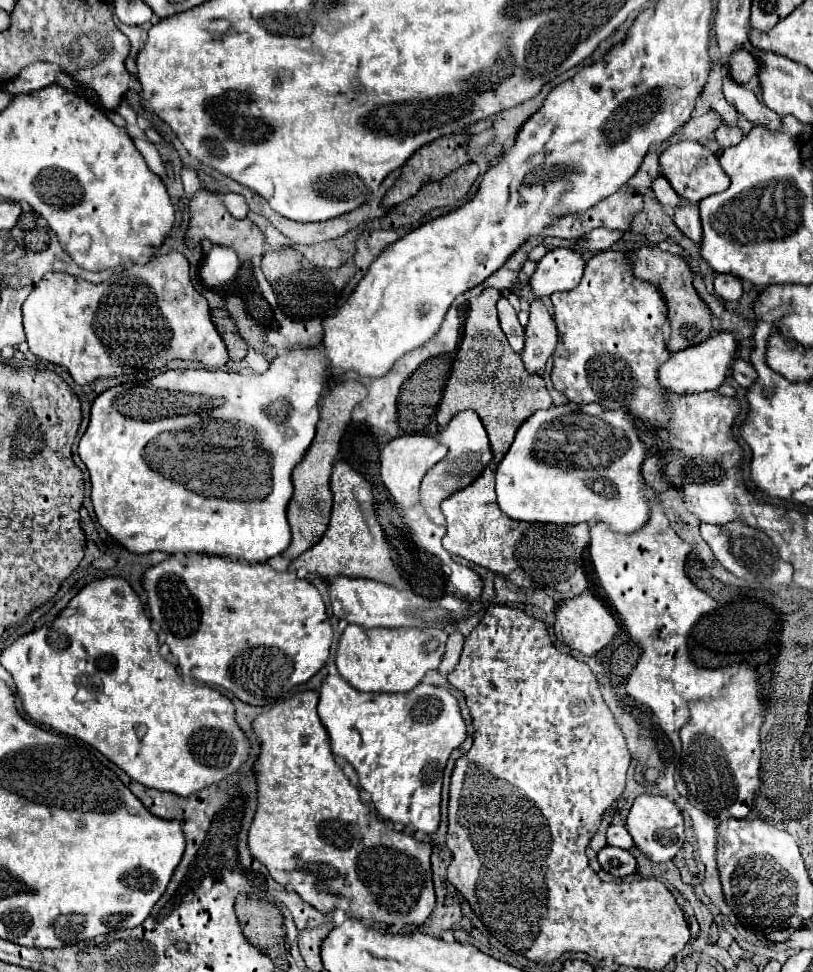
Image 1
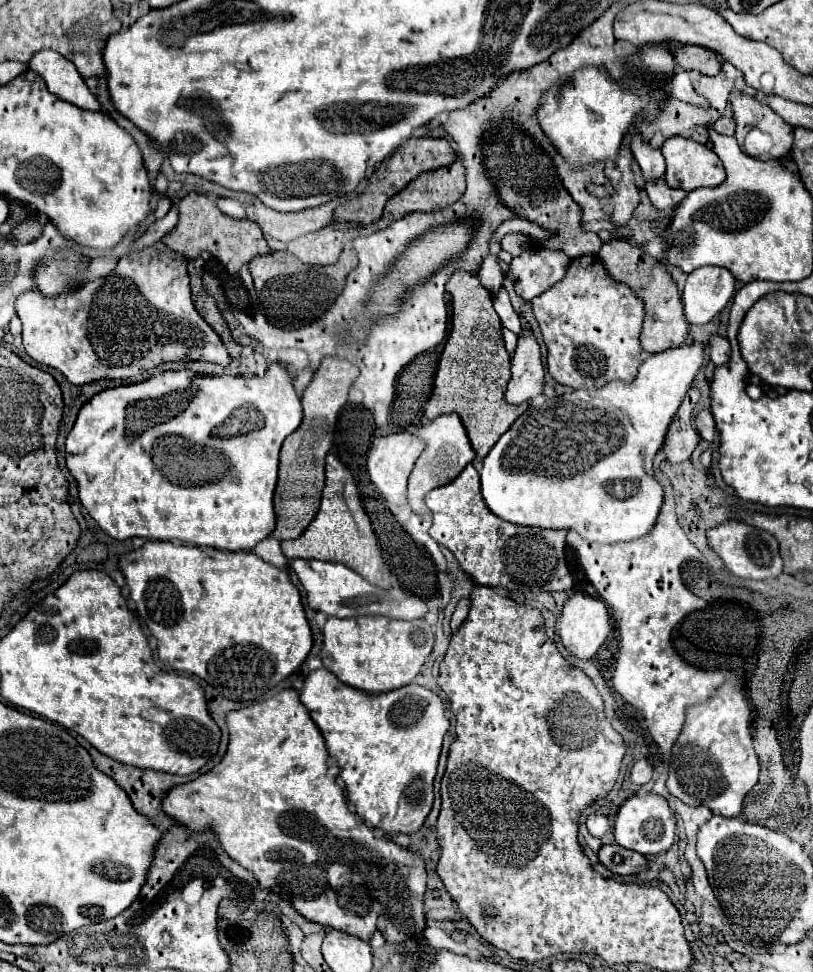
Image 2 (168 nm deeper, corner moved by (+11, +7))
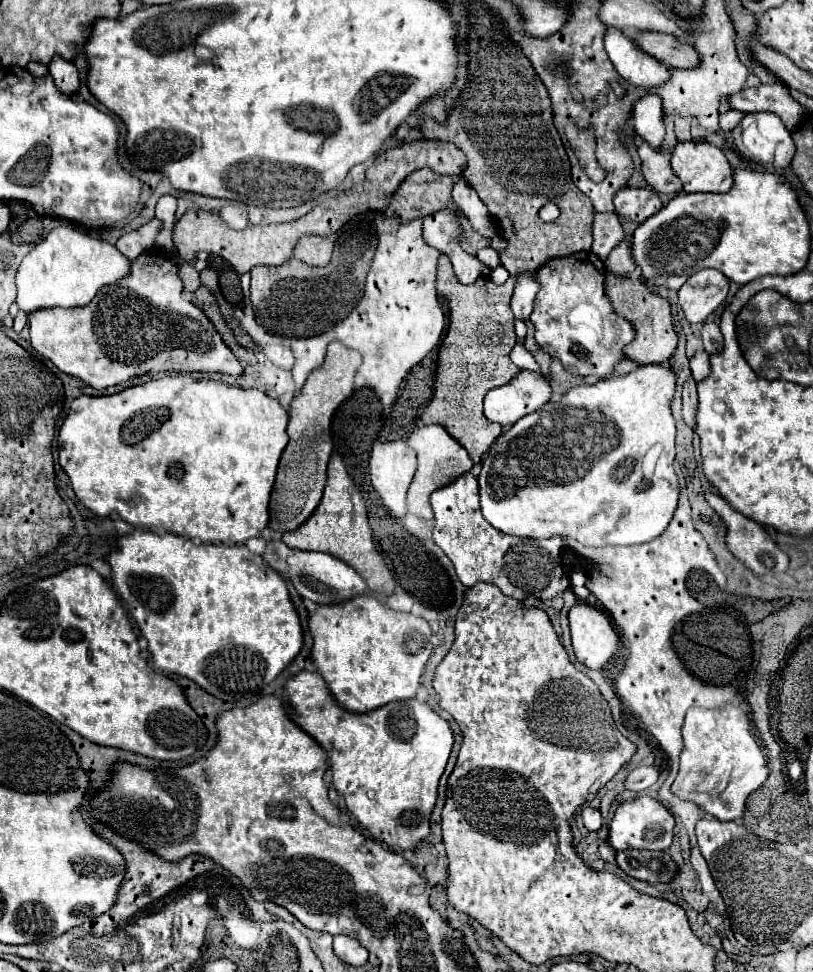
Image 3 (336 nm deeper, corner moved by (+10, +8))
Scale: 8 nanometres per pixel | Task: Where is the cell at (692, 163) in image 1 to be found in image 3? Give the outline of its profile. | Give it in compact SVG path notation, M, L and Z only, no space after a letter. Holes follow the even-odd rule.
M678 142L672 150L672 170L682 180L684 192L728 192L732 186L732 166L718 146L708 142Z

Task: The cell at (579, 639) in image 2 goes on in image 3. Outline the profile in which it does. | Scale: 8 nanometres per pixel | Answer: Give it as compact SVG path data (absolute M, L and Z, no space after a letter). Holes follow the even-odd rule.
M576 602L568 612L568 620L576 660L592 670L600 670L618 648L618 634L608 614L586 602Z

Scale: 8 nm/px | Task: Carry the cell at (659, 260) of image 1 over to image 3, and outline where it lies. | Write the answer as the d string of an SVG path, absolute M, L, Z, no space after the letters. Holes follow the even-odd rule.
M610 270L606 272L606 294L614 304L614 310L628 318L634 328L636 328L636 338L624 348L626 358L636 360L638 364L660 364L670 360L670 356L676 352L676 344L678 344L678 336L674 332L674 324L672 324L672 308L670 302L662 296L658 296L656 292L652 292L648 288L648 284L638 278L632 280L630 276L616 276Z

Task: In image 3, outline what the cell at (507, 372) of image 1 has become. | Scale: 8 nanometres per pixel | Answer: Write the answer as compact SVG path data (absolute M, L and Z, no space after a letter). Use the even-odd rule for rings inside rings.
M514 276L508 278L508 282L504 286L500 286L500 300L482 300L482 348L480 348L480 354L470 354L466 358L466 364L460 366L460 370L452 370L458 368L456 364L438 364L438 370L436 370L436 388L434 388L434 396L430 400L430 404L424 408L422 412L422 422L424 424L442 424L446 426L446 430L450 432L452 438L456 438L466 450L468 454L474 458L474 462L480 462L480 458L484 456L484 452L492 446L492 442L502 434L502 426L500 424L494 424L490 422L486 416L484 416L484 396L488 394L488 390L492 388L498 388L506 382L510 382L514 378L514 374L518 374L518 366L510 360L510 350L512 346L516 344L516 334L514 334L514 328L512 328L512 320L514 320L514 314L510 310L510 296L512 296L512 288L514 288Z

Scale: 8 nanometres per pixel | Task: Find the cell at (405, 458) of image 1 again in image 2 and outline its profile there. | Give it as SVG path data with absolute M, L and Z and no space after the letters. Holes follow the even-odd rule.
M393 433L393 435L373 439L371 451L367 455L367 473L369 473L371 483L379 491L379 495L385 501L389 501L389 505L405 505L407 503L407 487L403 487L403 485L407 485L409 473L417 461L417 457L421 455L423 447L425 447L425 443L411 433Z

